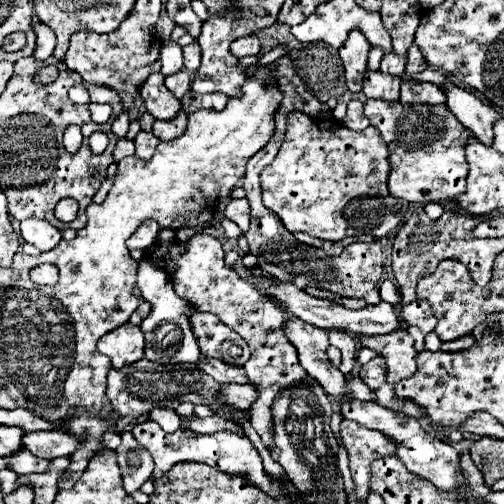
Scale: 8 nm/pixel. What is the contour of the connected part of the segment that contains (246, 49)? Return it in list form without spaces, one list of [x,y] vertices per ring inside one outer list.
[[[255,34],[241,36],[241,38],[237,38],[237,40],[231,44],[231,52],[233,52],[237,58],[255,56],[255,54],[259,54],[259,50],[261,50],[261,44],[259,44],[259,38],[257,38]]]

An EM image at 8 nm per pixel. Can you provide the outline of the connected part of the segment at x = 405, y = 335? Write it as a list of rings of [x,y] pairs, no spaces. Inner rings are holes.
[[[397,330],[385,336],[357,336],[359,346],[371,348],[377,352],[377,356],[383,356],[385,370],[387,370],[387,382],[397,384],[403,378],[413,376],[417,370],[417,352],[413,346],[413,338],[407,330]]]

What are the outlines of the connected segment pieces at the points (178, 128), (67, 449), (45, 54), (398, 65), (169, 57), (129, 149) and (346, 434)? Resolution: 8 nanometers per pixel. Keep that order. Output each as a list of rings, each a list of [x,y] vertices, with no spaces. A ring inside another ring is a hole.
[[[181,112],[177,118],[167,120],[167,122],[155,120],[155,124],[153,124],[153,134],[155,134],[159,140],[169,142],[169,140],[175,140],[175,138],[183,136],[185,128],[187,128],[187,114]]]
[[[37,430],[37,432],[25,432],[21,438],[23,446],[39,458],[59,458],[59,456],[71,456],[73,448],[81,444],[77,436],[69,436],[67,432],[57,430]]]
[[[35,24],[35,34],[37,34],[37,48],[35,48],[35,58],[37,60],[47,60],[53,50],[55,50],[55,32],[45,26],[45,24]]]
[[[389,52],[389,54],[385,54],[383,60],[381,60],[381,72],[401,76],[401,74],[405,72],[405,64],[407,64],[407,54],[399,56],[399,54],[395,54],[395,52]]]
[[[165,40],[159,52],[159,60],[161,60],[161,74],[163,76],[171,76],[179,70],[183,70],[183,52],[181,46],[177,42]]]
[[[121,138],[119,142],[117,142],[117,146],[115,146],[115,152],[113,152],[113,158],[119,162],[121,158],[125,158],[125,156],[129,156],[129,154],[135,154],[135,144],[133,144],[133,140],[127,140],[127,138]]]
[[[353,420],[341,422],[341,436],[345,442],[345,450],[351,462],[351,474],[355,482],[355,492],[365,502],[369,494],[369,478],[371,478],[371,462],[377,458],[393,456],[395,444],[381,432],[369,430]]]

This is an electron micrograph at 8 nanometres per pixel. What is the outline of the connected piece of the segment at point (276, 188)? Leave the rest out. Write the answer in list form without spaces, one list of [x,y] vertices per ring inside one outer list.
[[[295,110],[287,116],[287,132],[279,154],[261,172],[263,204],[281,218],[289,232],[307,232],[325,240],[341,240],[345,236],[361,234],[383,238],[397,228],[407,214],[407,202],[389,194],[387,178],[387,144],[373,126],[365,128],[363,132],[353,132],[337,120],[319,120]]]

